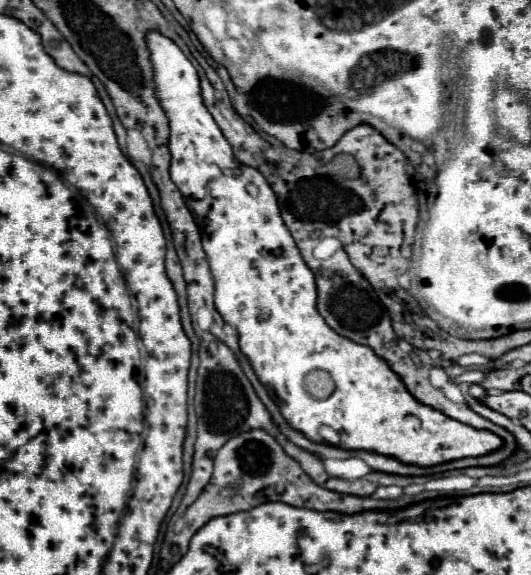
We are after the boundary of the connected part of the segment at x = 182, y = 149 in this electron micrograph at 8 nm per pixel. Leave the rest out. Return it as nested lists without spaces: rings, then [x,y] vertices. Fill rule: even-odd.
[[[158,30],[146,34],[146,44],[150,50],[150,62],[154,68],[154,86],[156,98],[162,110],[168,116],[170,138],[168,148],[172,154],[170,160],[170,178],[186,198],[192,208],[192,214],[198,224],[204,226],[210,238],[202,238],[204,252],[208,256],[210,272],[214,278],[216,294],[214,304],[220,312],[222,320],[236,328],[240,352],[250,360],[250,366],[258,380],[274,394],[274,402],[280,406],[280,414],[294,428],[300,430],[308,440],[320,442],[318,428],[320,424],[330,426],[342,438],[342,448],[348,450],[366,450],[382,456],[396,458],[404,464],[416,466],[436,466],[450,460],[460,460],[466,456],[484,456],[502,446],[502,438],[488,432],[478,430],[458,420],[448,418],[440,410],[434,410],[422,402],[418,402],[400,380],[400,376],[382,360],[370,346],[356,344],[340,334],[336,334],[326,320],[316,310],[316,278],[314,272],[300,258],[300,250],[296,248],[290,230],[282,222],[278,198],[266,178],[250,168],[236,162],[230,144],[214,122],[212,114],[206,110],[198,72],[192,62],[182,54],[182,50]],[[196,202],[208,204],[208,210],[198,208]],[[310,370],[326,370],[334,378],[336,390],[326,400],[316,400],[304,390],[304,376]]]

